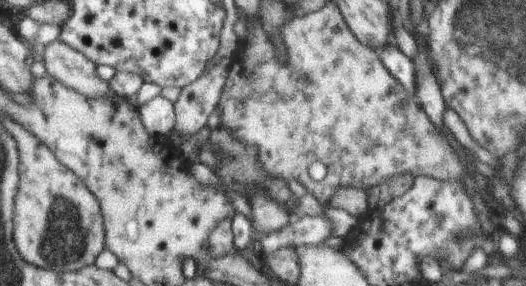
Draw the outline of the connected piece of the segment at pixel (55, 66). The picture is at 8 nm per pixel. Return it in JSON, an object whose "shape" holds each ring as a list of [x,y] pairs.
{"shape":[[[57,40],[49,43],[42,49],[42,52],[44,55],[46,74],[53,77],[54,80],[60,81],[62,85],[86,97],[100,97],[106,96],[106,94],[114,96],[109,90],[108,84],[97,76],[96,66],[93,62],[84,57],[80,52],[77,52],[76,49],[69,48],[68,45]]]}

